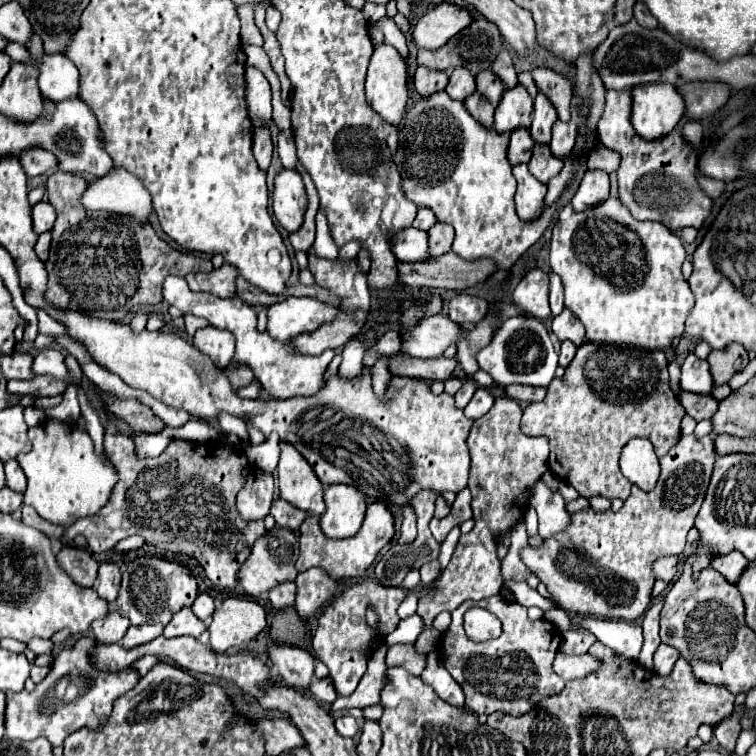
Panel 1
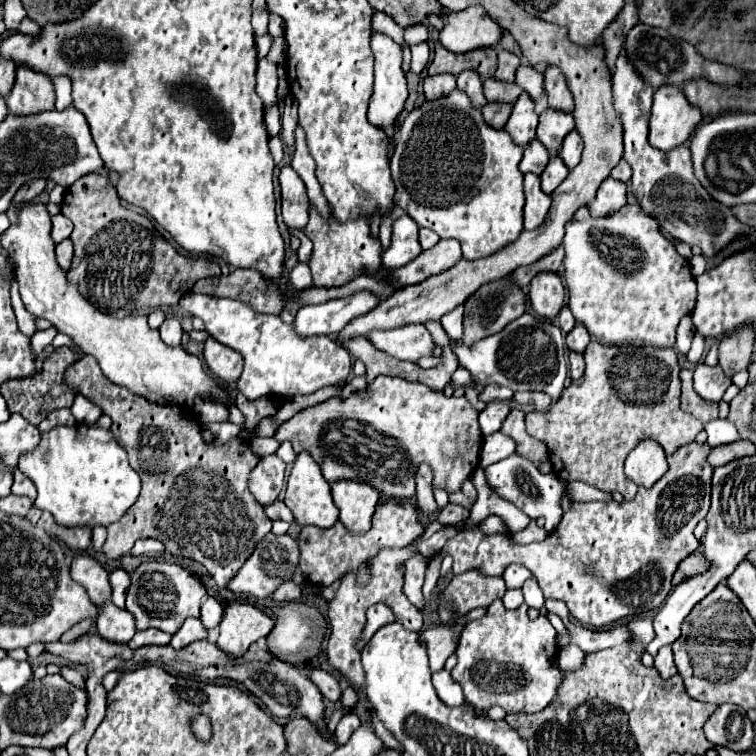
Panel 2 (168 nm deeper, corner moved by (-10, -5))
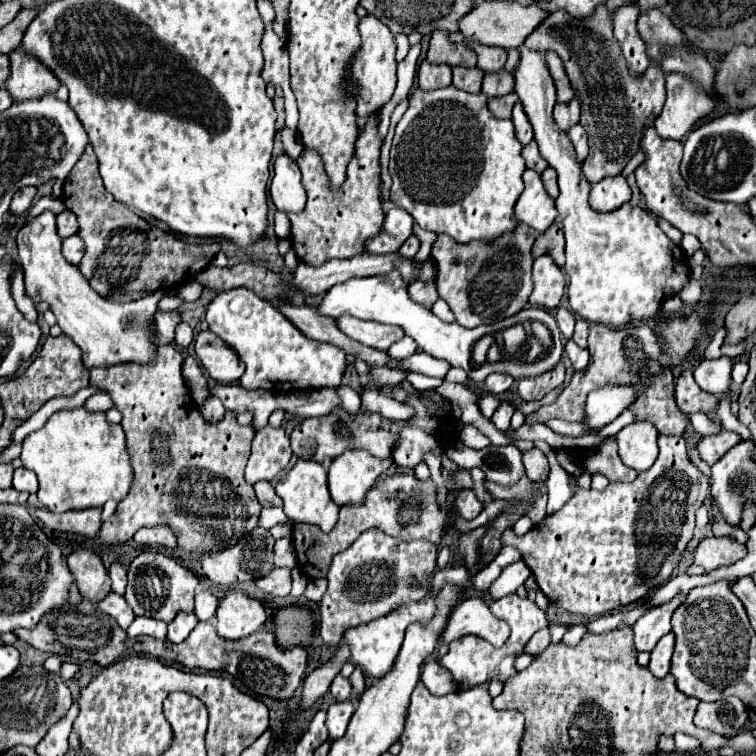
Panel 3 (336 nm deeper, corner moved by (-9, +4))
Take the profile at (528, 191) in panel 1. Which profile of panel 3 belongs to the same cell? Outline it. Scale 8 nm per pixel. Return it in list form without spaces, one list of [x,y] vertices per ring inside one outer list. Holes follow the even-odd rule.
[[[525,170],[523,182],[525,190],[515,204],[515,218],[537,232],[545,232],[557,216],[555,202],[545,192],[541,176],[535,170]]]

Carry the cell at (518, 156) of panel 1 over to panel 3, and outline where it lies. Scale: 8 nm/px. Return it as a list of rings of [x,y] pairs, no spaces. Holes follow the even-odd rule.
[[[531,140],[527,146],[523,146],[523,158],[525,158],[525,162],[527,162],[527,168],[531,168],[531,170],[535,170],[535,172],[543,172],[545,168],[547,168],[547,162],[541,158],[541,154],[539,154],[539,146],[537,146],[537,142],[535,140]]]

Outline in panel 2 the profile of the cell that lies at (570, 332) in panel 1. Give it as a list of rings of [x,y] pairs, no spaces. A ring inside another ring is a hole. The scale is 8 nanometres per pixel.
[[[576,325],[576,327],[566,335],[568,347],[570,347],[572,351],[576,351],[576,353],[584,353],[588,341],[590,341],[590,335],[588,335],[586,327],[582,327],[582,325]]]

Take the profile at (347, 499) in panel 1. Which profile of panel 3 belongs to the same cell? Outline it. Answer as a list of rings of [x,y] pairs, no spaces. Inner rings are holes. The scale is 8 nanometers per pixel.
[[[347,450],[331,462],[329,468],[329,492],[337,506],[361,504],[377,478],[389,470],[389,460],[373,458],[365,452]]]

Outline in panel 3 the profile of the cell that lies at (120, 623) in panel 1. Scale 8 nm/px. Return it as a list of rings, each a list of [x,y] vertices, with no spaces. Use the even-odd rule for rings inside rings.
[[[111,592],[105,600],[99,602],[99,610],[101,610],[103,614],[109,614],[111,618],[115,618],[117,624],[119,624],[123,630],[127,630],[127,628],[131,626],[131,622],[135,620],[135,614],[133,614],[133,610],[129,608],[129,604],[125,602],[125,598],[119,596],[119,594],[113,594],[113,592]]]

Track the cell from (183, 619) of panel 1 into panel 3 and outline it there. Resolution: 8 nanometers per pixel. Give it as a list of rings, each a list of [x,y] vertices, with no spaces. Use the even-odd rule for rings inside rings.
[[[187,612],[177,614],[177,618],[169,624],[167,640],[169,640],[169,642],[175,642],[175,644],[177,644],[177,642],[183,642],[197,624],[199,624],[199,620],[197,620],[195,614],[187,614]]]

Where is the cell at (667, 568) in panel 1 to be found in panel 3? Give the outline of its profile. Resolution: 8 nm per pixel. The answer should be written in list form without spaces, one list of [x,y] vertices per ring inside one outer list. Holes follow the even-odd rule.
[[[703,538],[699,542],[699,546],[695,548],[695,558],[693,562],[697,566],[703,566],[707,572],[717,568],[717,566],[725,566],[725,564],[733,564],[735,560],[741,560],[747,554],[747,546],[739,544],[735,540],[729,538]]]

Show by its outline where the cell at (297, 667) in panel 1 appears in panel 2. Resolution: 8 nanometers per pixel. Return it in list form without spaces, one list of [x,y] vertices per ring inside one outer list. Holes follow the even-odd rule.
[[[312,669],[312,671],[310,671],[310,679],[318,685],[320,693],[322,693],[328,701],[334,701],[334,703],[340,701],[342,689],[340,689],[338,681],[336,681],[332,675],[328,675],[328,673],[322,671],[322,669]]]

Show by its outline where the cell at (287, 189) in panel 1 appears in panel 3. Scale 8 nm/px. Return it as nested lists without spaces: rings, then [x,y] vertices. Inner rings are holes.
[[[281,154],[275,158],[275,174],[271,180],[271,198],[279,212],[291,214],[301,212],[305,208],[305,188],[301,184],[301,170],[295,160],[291,160],[287,154]]]

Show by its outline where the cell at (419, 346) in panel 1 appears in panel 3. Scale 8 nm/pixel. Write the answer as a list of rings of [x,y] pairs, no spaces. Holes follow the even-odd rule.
[[[337,318],[339,328],[353,340],[377,348],[377,350],[389,350],[391,344],[399,342],[405,332],[401,326],[389,326],[373,320],[359,320],[359,318]]]

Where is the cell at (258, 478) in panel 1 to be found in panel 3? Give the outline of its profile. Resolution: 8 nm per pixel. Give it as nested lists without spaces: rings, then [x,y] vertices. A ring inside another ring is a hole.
[[[265,426],[265,430],[257,430],[251,456],[245,468],[245,480],[255,484],[259,480],[271,482],[291,460],[289,436],[283,428]]]

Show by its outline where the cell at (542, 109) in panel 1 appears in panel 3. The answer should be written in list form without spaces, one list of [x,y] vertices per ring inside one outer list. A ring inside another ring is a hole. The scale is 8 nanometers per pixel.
[[[571,100],[567,104],[555,104],[555,122],[561,130],[569,130],[571,126],[575,126],[579,122],[579,112],[581,112],[581,104],[577,100]]]

